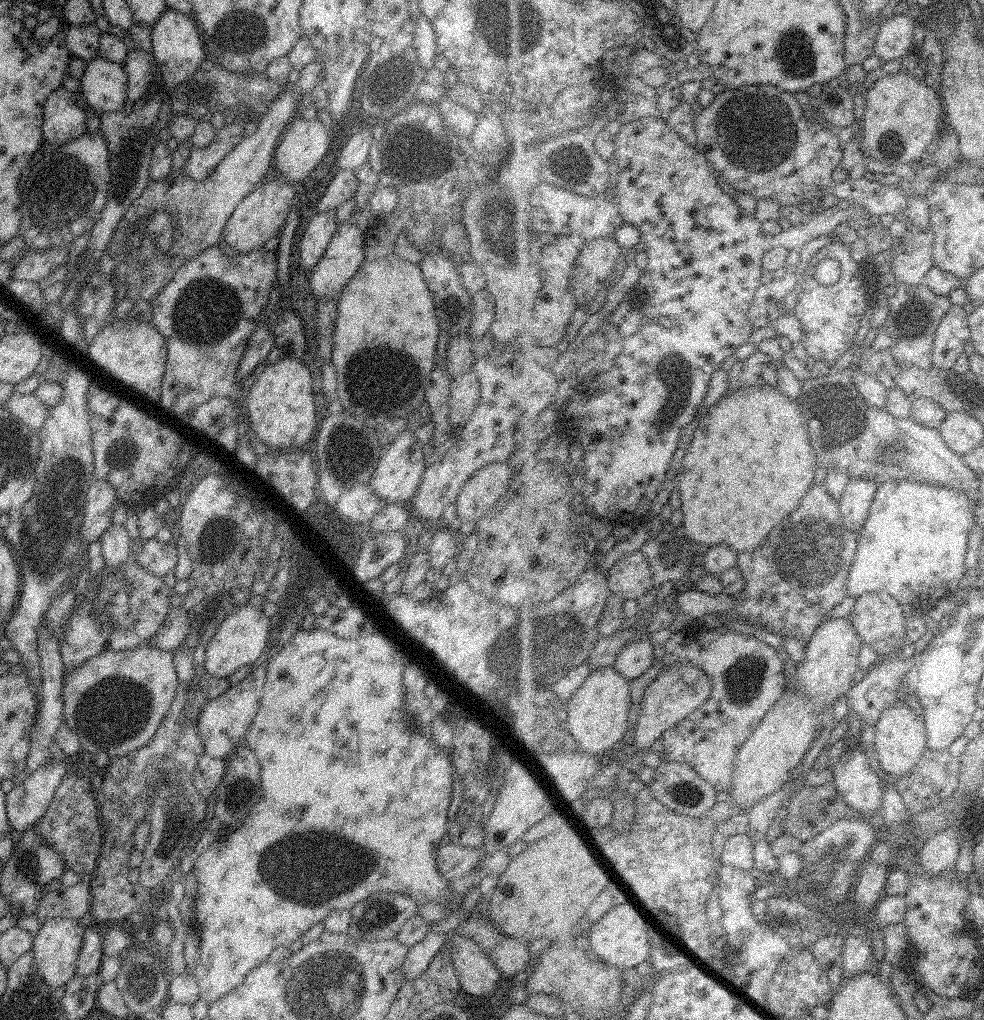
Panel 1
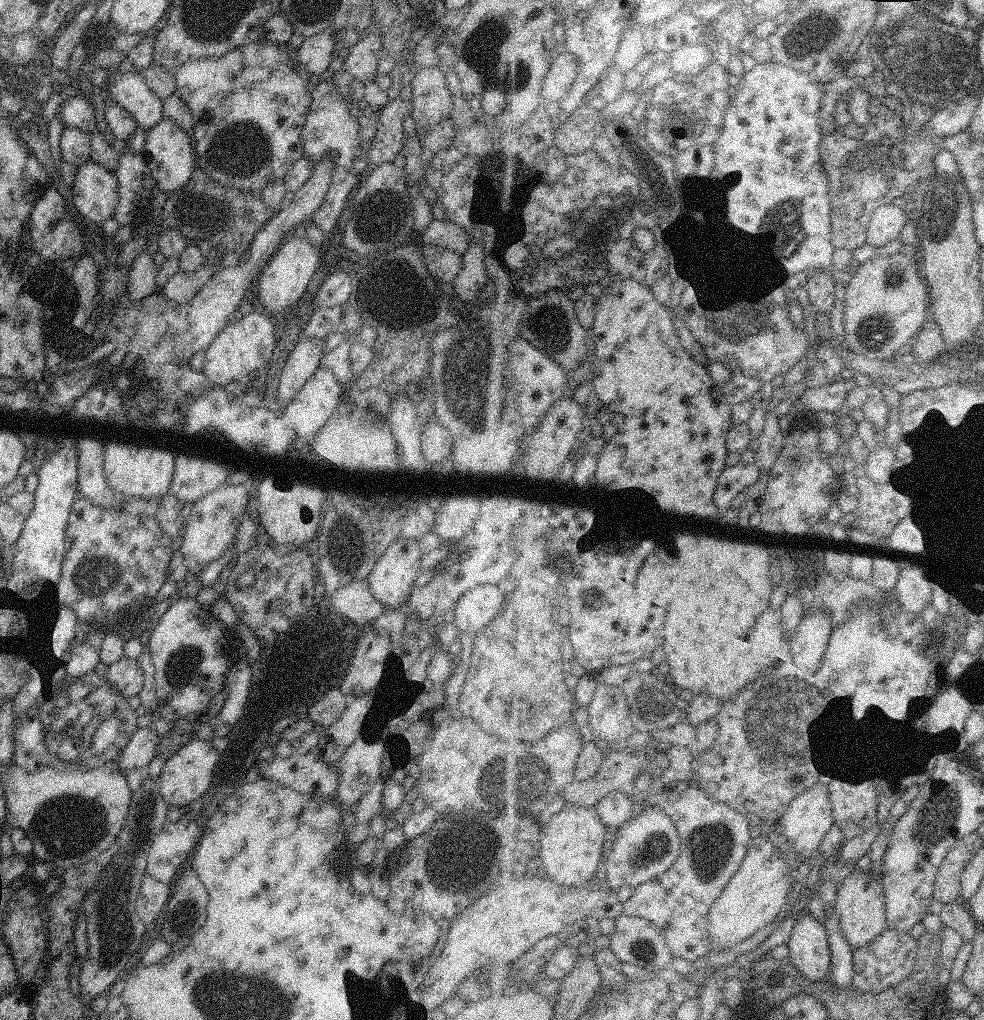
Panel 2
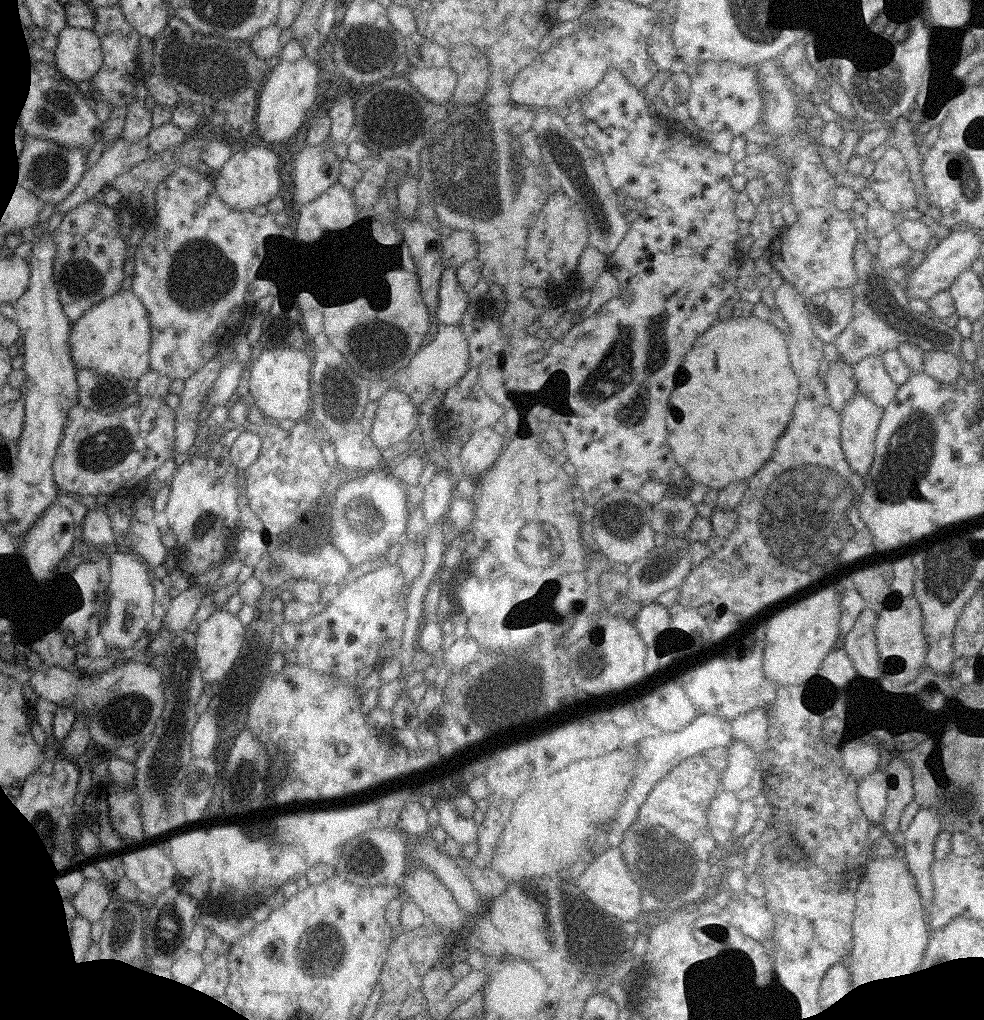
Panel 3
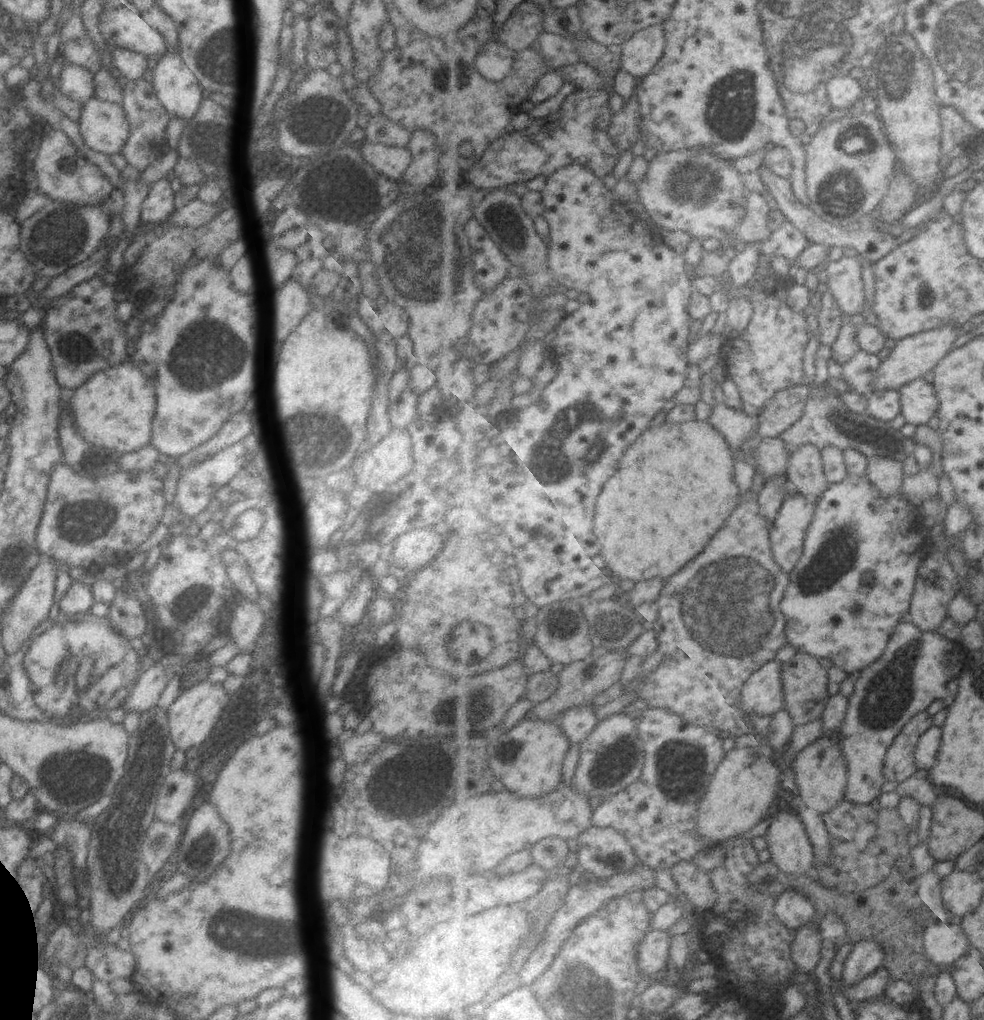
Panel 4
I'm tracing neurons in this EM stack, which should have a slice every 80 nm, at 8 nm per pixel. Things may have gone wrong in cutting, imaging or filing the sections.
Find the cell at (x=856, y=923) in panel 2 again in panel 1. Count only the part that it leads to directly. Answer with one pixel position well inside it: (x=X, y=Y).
(x=901, y=740)

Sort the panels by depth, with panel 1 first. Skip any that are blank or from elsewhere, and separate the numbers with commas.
1, 2, 4, 3

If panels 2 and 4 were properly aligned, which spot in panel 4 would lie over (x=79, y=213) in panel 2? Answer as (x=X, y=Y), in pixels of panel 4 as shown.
(x=90, y=148)

